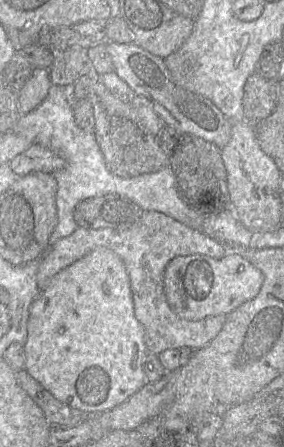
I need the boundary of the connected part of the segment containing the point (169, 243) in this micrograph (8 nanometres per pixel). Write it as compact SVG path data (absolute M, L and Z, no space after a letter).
M144 211L141 219L125 230L79 226L72 234L55 242L41 256L37 272L40 291L48 286L57 273L97 247L113 250L126 266L131 283L134 313L144 328L148 352L158 355L167 349L182 347L198 350L207 346L219 334L226 316L215 315L190 321L179 317L171 309L164 293L164 273L167 264L177 256L202 254L221 259L228 253L224 243L158 211Z

